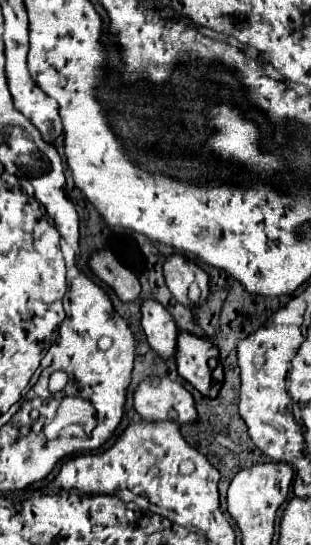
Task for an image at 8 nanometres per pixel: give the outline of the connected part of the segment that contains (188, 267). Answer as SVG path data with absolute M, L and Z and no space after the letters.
M175 254L175 256L171 256L165 262L163 270L165 270L165 282L167 282L173 298L179 304L183 304L183 306L187 306L191 310L197 308L197 304L191 304L189 298L187 298L187 290L189 290L189 286L193 282L197 282L199 288L201 288L199 306L207 300L207 296L209 296L209 278L207 278L207 274L191 258Z

